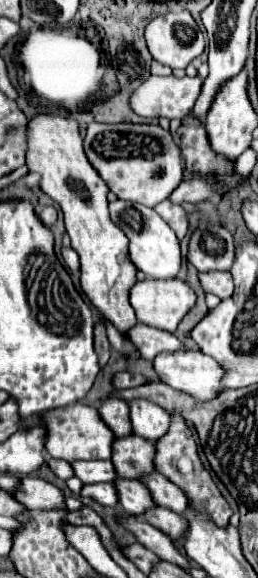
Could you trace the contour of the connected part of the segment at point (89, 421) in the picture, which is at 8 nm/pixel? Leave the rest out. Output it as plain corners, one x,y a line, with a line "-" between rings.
71,404
65,408
55,408
41,414
45,426
45,450
53,458
61,458
67,462
75,460
109,460
111,458
111,444
115,434
111,434
109,426
99,418
95,406
87,404

